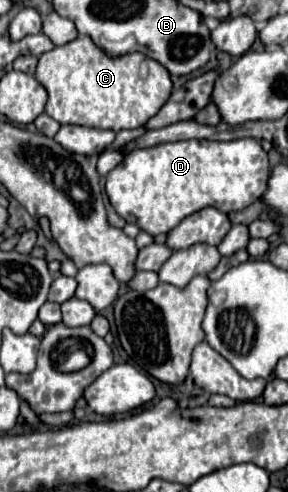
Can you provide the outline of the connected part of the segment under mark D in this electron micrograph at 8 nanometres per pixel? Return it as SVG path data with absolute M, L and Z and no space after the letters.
M187 139L187 141L173 141L161 143L155 147L133 149L123 163L119 163L107 175L105 191L113 205L113 209L127 221L137 223L143 231L151 235L167 233L175 229L187 215L203 209L203 207L217 207L223 213L241 211L263 197L267 189L267 175L269 175L269 159L257 139L235 139L235 141L207 141L207 139Z

